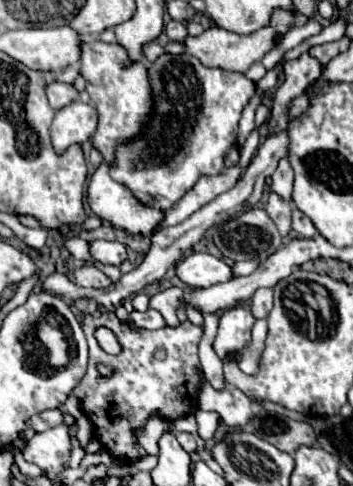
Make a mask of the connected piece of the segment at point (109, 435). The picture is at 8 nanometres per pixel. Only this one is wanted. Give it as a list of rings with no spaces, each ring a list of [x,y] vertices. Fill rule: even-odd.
[[[75,308],[73,312],[79,318],[85,338],[89,342],[89,368],[81,384],[75,388],[75,394],[81,398],[83,410],[93,422],[93,430],[99,436],[99,442],[107,446],[107,450],[115,456],[133,458],[141,454],[141,448],[133,432],[135,428],[143,426],[151,414],[159,412],[167,420],[177,420],[183,414],[191,412],[197,398],[197,388],[199,388],[201,366],[199,366],[199,356],[197,356],[197,344],[201,340],[203,328],[193,326],[189,320],[185,320],[177,328],[165,326],[161,330],[149,332],[149,330],[121,324],[113,312],[103,312],[101,318],[79,314]],[[101,326],[115,330],[117,340],[121,342],[121,354],[111,356],[99,346],[95,338],[95,330]],[[157,348],[163,348],[167,352],[163,360],[153,358],[153,352]],[[99,364],[113,368],[113,374],[107,378],[99,376],[97,372]],[[101,410],[107,414],[109,422],[95,422],[93,414]]]

